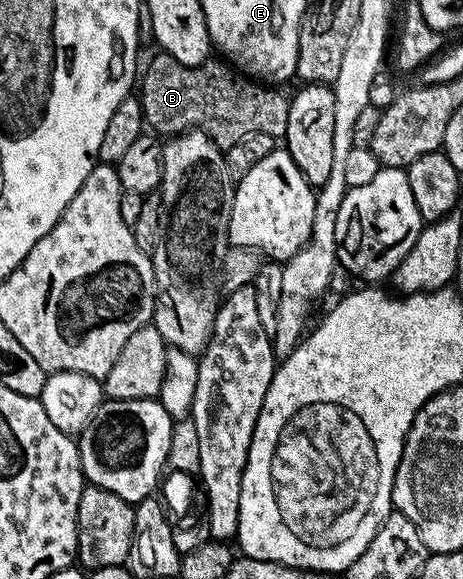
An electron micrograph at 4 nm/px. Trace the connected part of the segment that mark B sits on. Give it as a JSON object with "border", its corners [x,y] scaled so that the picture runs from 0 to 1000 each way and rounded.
{"border":[[[337,90],[320,116],[313,121],[309,116],[298,142],[313,212],[346,235],[395,231],[408,221],[434,225],[477,256],[514,249],[523,235],[549,228],[575,228],[598,242],[611,240],[618,169],[596,157],[603,154],[512,124],[490,105],[473,105],[395,114],[376,97]]]}

